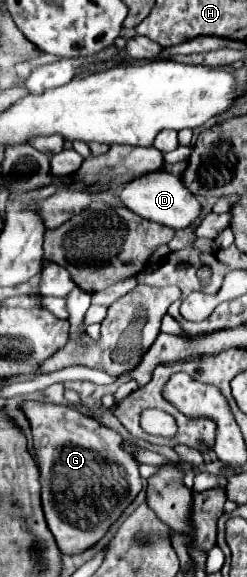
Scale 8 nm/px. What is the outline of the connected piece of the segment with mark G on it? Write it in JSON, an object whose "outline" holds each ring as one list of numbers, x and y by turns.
{"outline":[[24,402,22,408,32,424,48,528,64,554,82,554,108,532,140,492,140,462,122,448,124,438,118,432,72,406]]}

